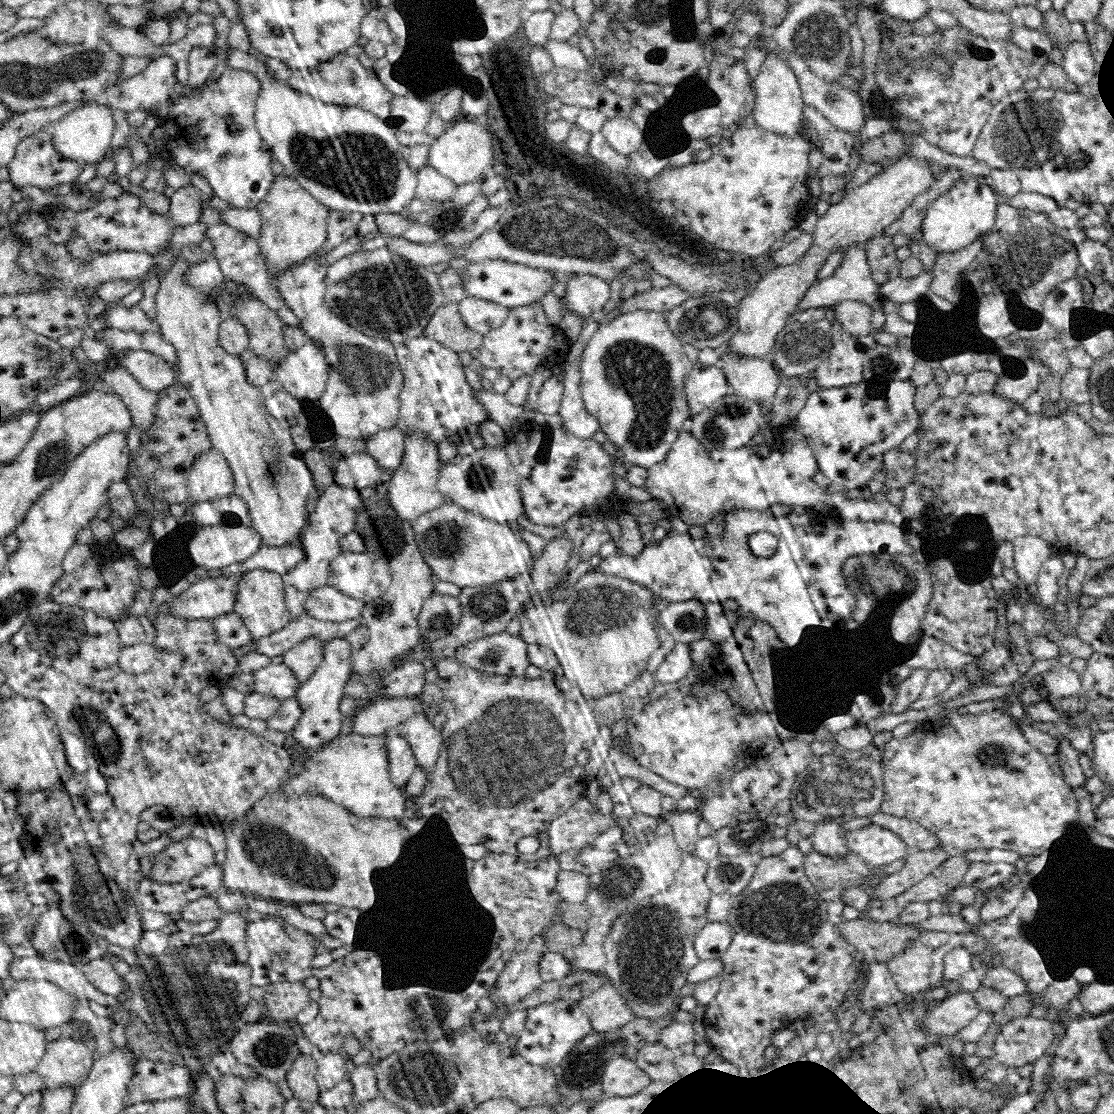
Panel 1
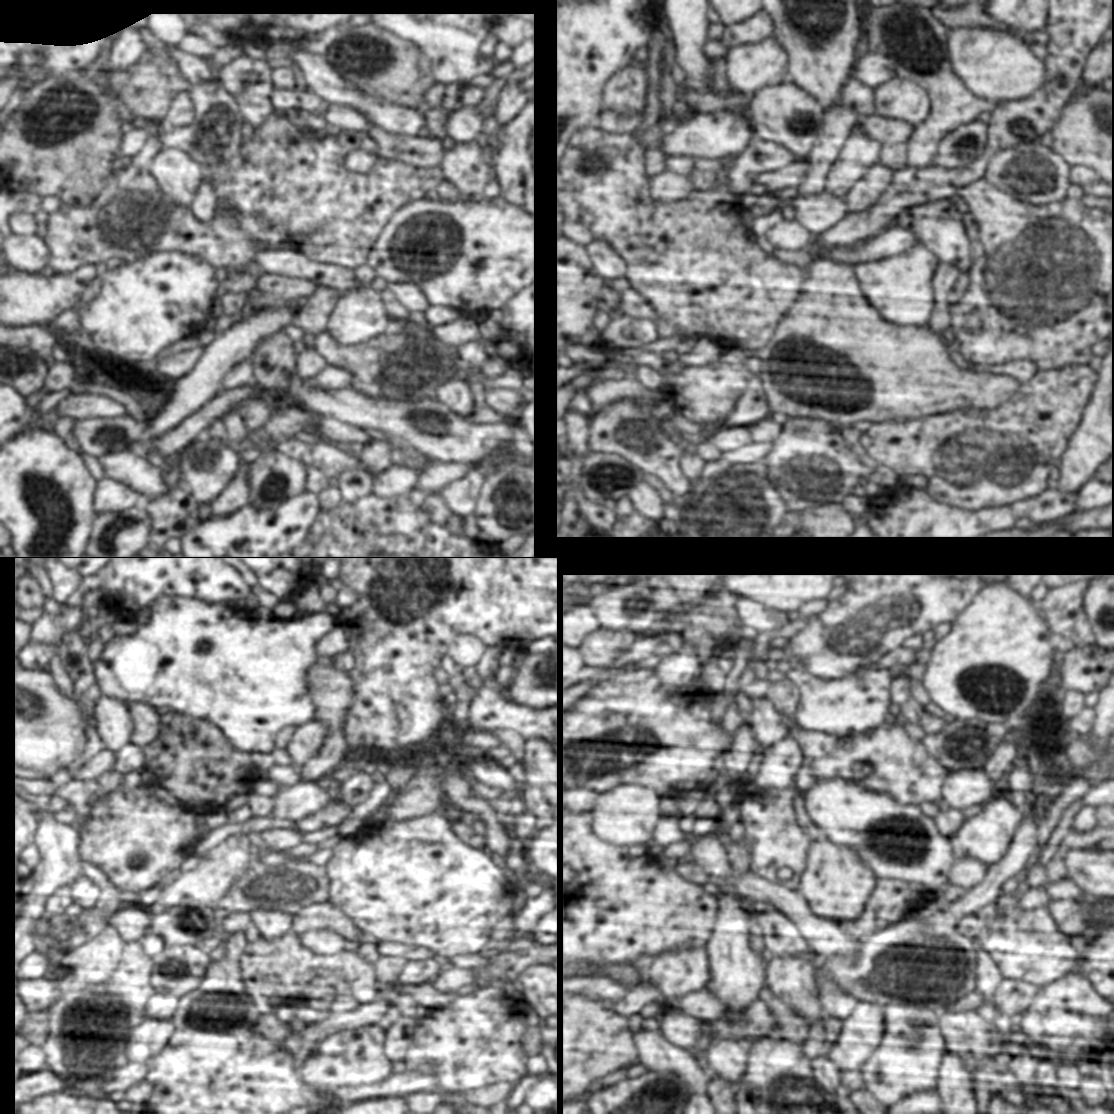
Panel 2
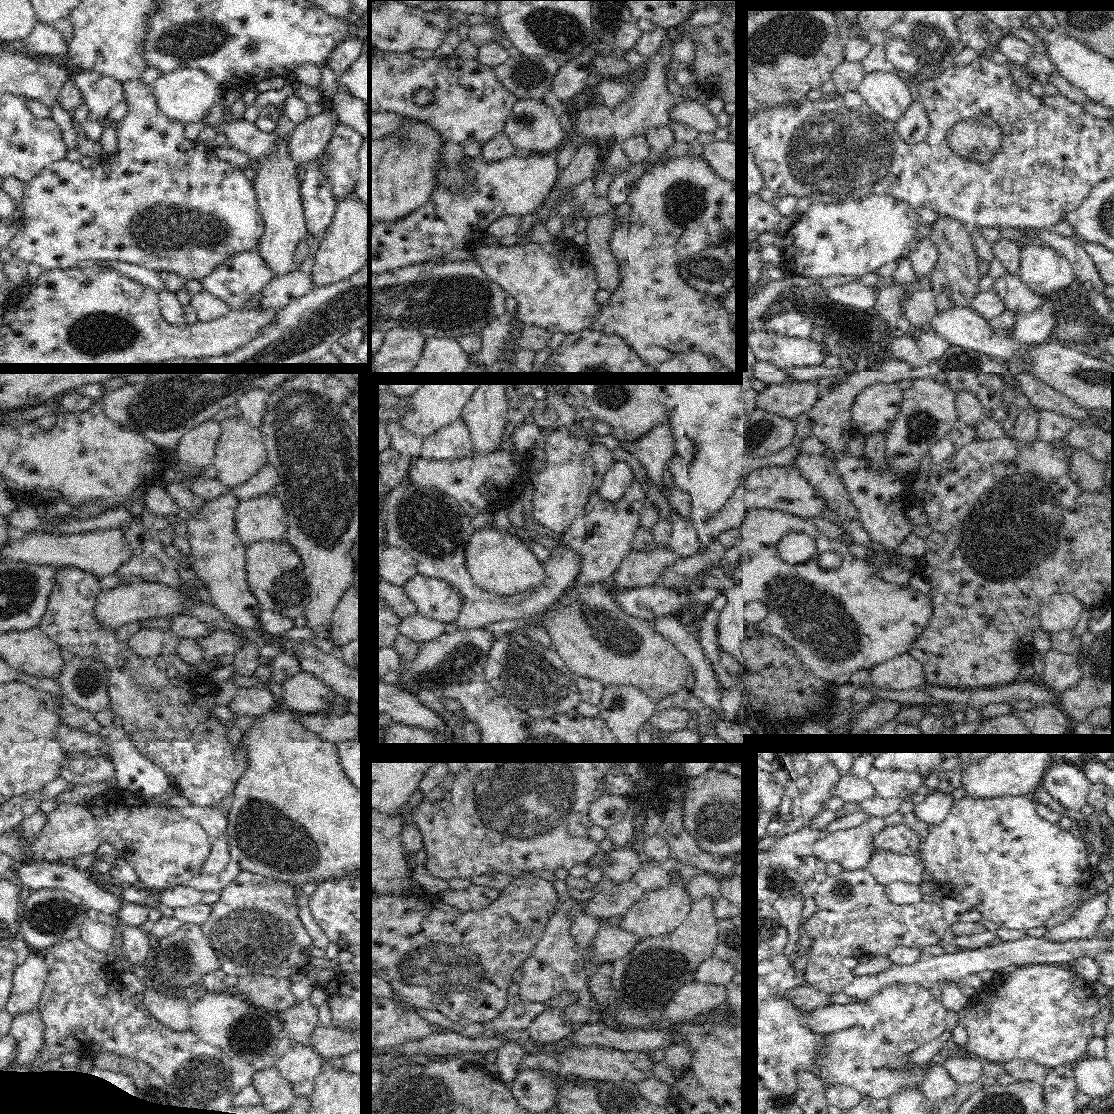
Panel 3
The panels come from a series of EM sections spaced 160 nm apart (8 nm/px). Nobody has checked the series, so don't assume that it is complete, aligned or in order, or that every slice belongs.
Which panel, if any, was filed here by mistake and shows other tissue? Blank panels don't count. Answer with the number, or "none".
none

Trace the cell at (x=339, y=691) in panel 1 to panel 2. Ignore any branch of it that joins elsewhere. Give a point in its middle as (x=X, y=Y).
(x=865, y=193)

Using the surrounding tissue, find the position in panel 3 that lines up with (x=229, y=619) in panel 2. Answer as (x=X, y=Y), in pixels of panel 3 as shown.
(x=832, y=549)

